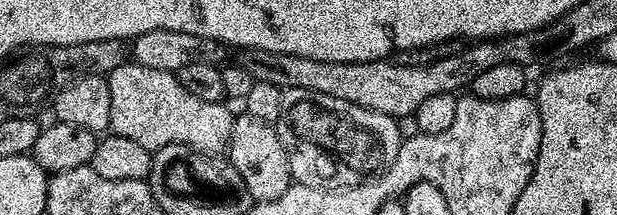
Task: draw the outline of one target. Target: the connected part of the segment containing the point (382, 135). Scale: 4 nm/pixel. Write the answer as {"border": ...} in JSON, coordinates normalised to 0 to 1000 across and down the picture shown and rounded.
{"border":[[[467,414],[457,437],[454,553],[447,567],[451,642],[460,665],[472,828],[481,856],[520,879],[558,879],[562,860],[585,860],[627,786],[642,740],[655,651],[645,623],[647,567],[629,535],[577,498],[577,479],[558,479],[558,460],[538,460],[538,442],[519,442],[512,423]]]}

